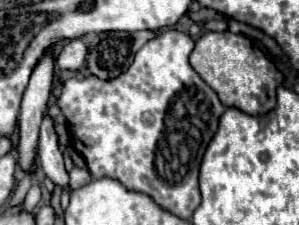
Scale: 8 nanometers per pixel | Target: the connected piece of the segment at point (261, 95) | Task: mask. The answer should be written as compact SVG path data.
M207 31L195 43L189 63L199 73L199 77L217 93L225 107L235 107L247 115L263 115L277 105L275 91L283 83L283 73L245 35L235 35L231 31Z

